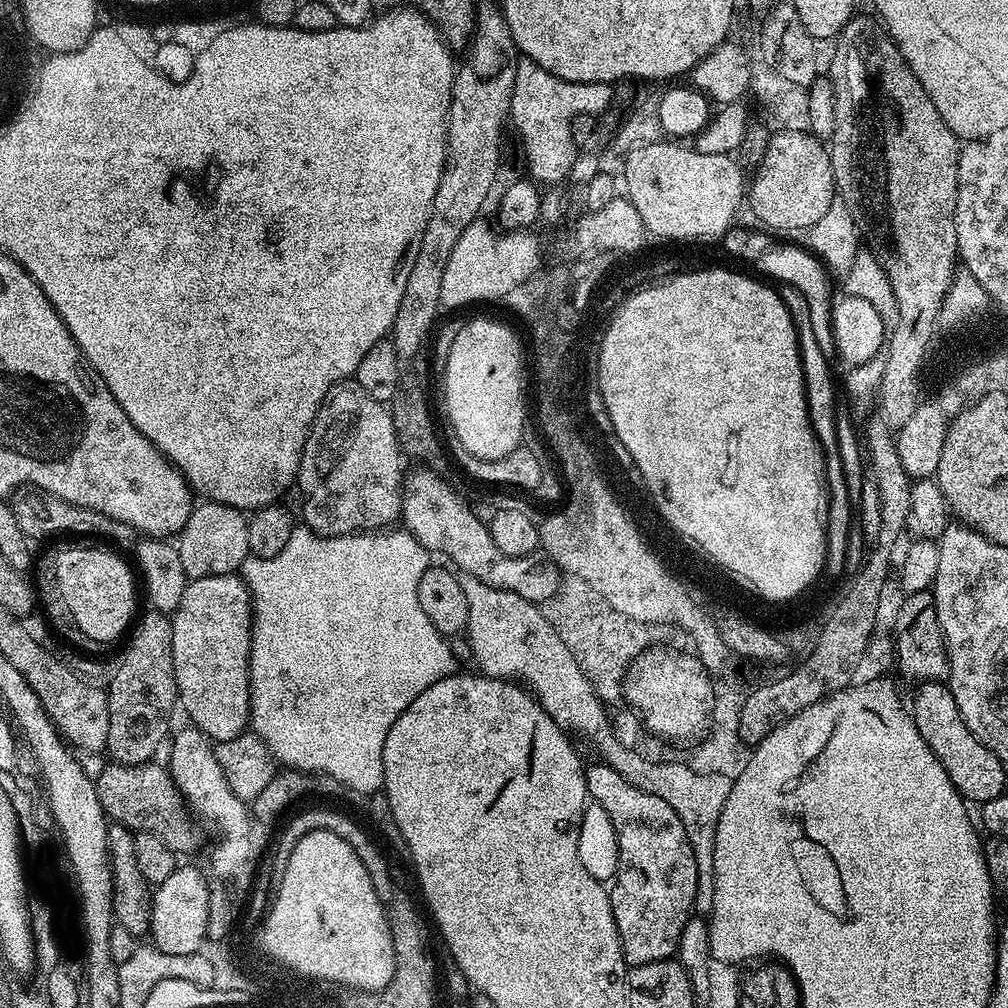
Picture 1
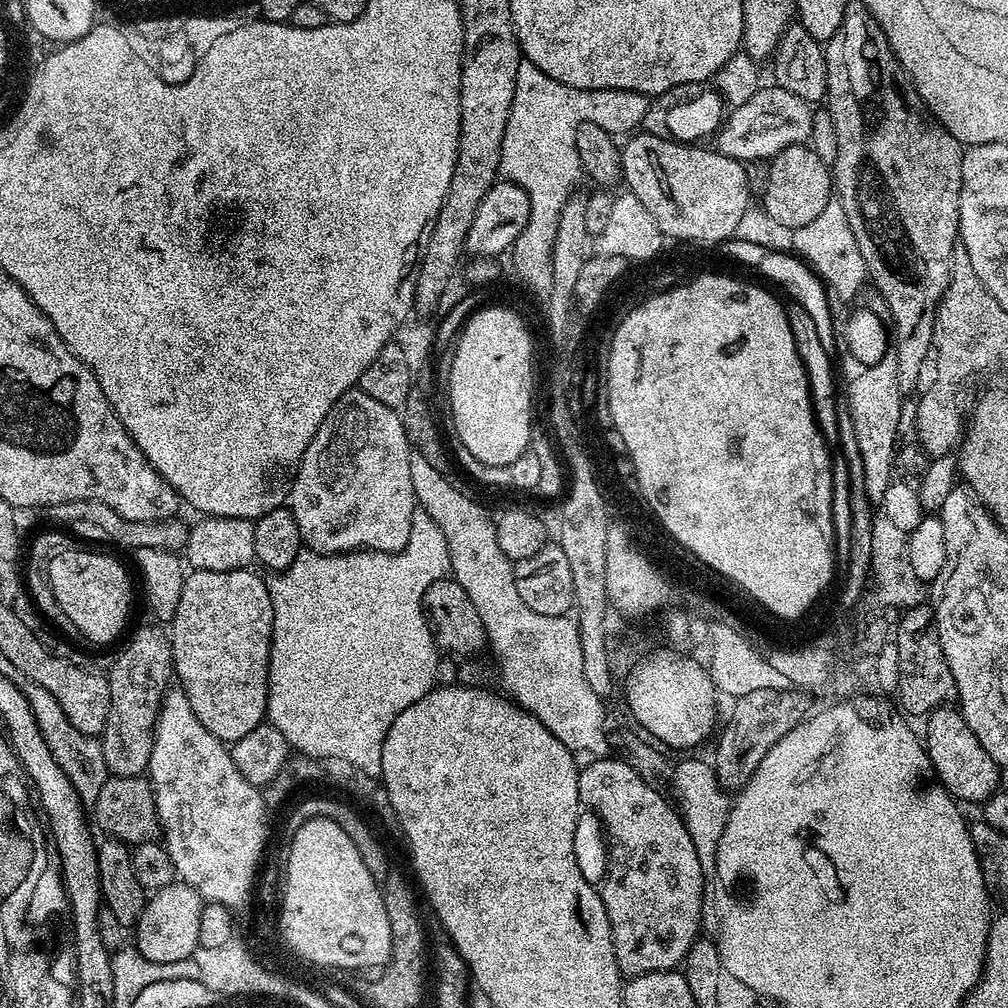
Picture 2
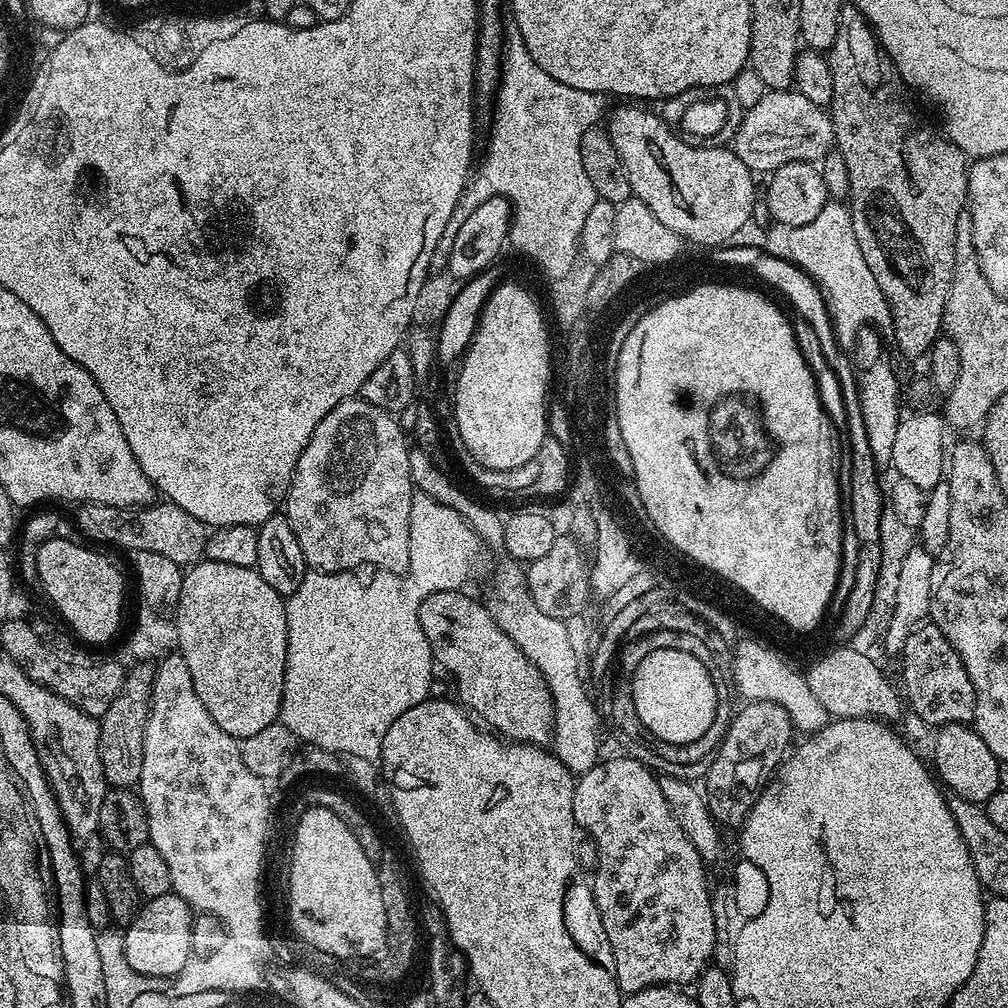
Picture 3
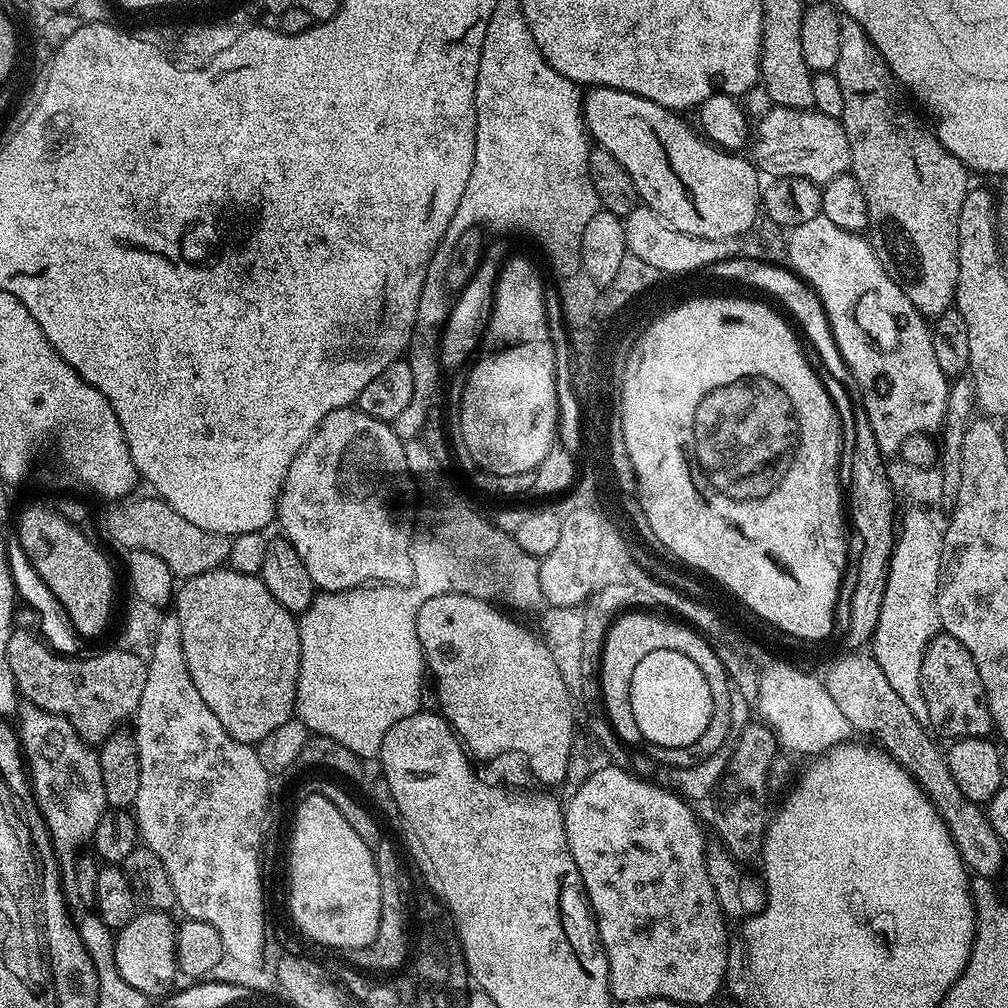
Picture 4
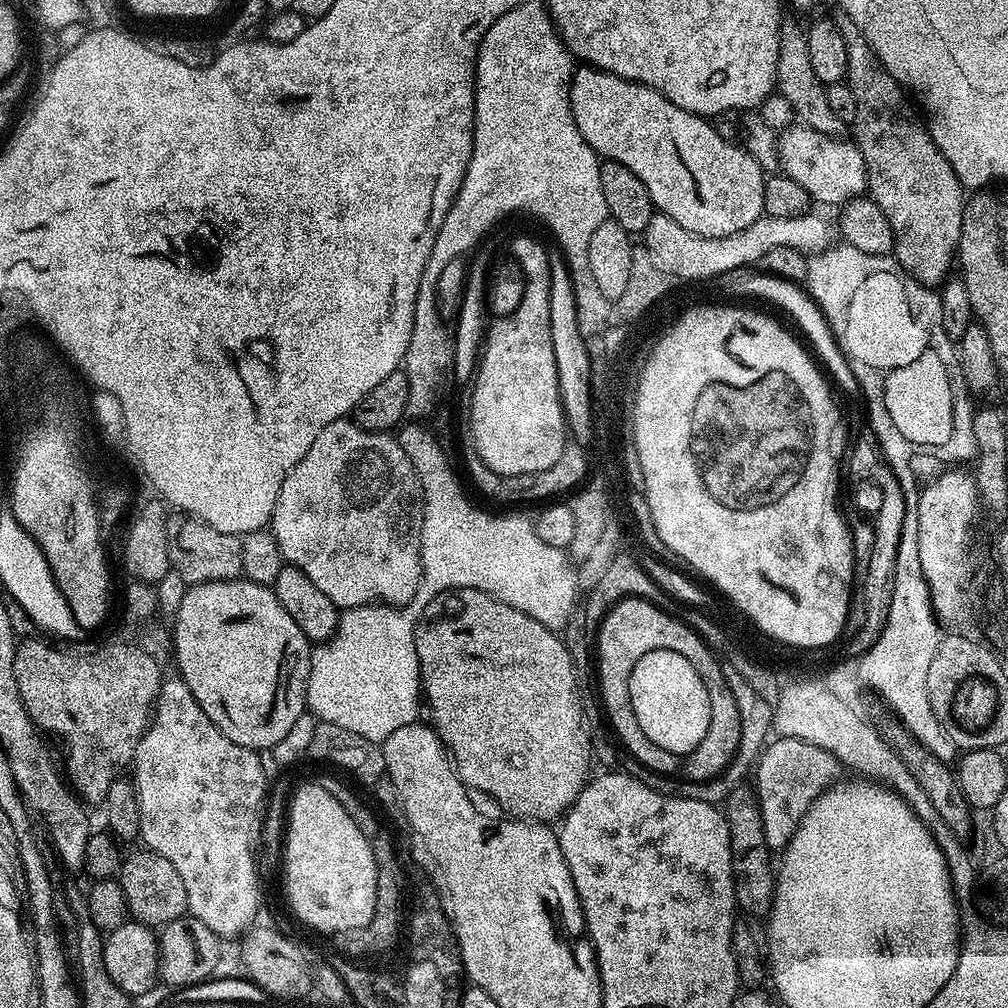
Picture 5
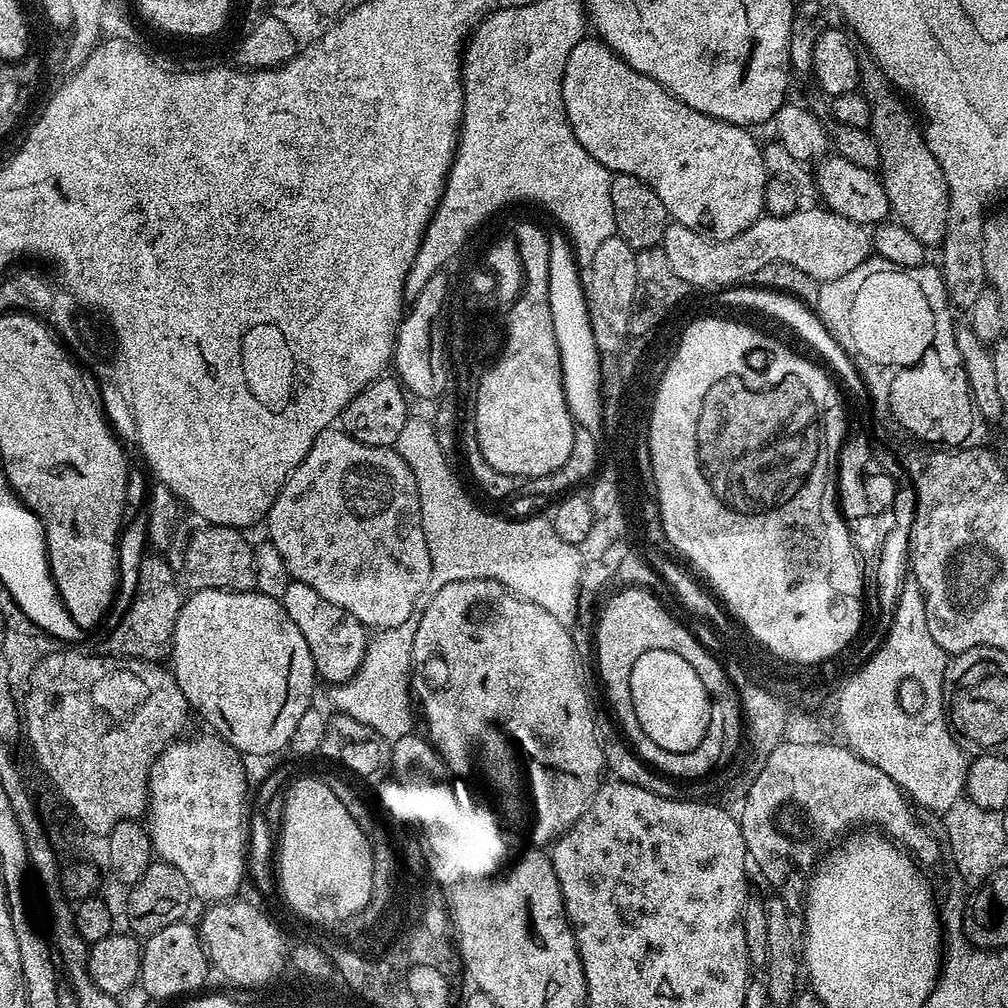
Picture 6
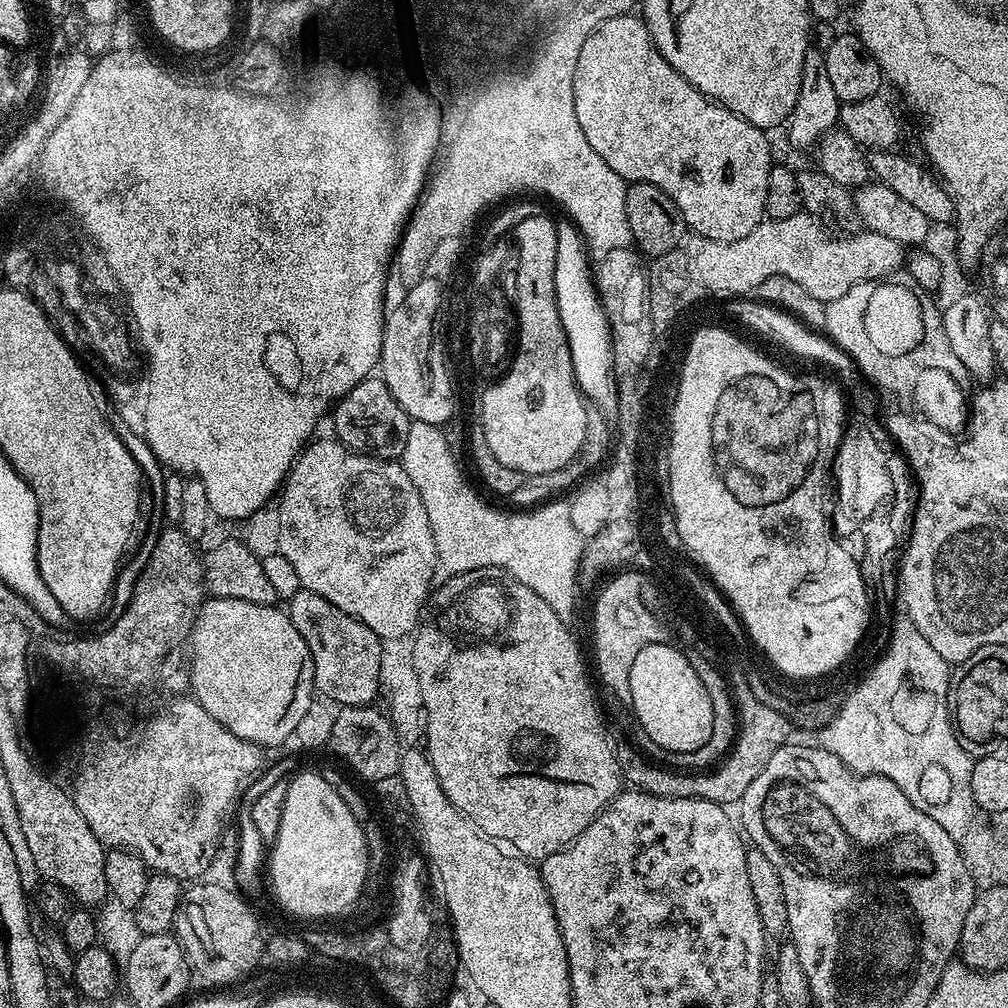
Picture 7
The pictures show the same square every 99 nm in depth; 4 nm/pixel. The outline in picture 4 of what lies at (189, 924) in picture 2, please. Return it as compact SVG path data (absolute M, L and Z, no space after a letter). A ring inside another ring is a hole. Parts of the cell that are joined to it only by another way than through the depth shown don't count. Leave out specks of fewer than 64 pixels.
M151 910L137 911L133 920L116 932L116 945L114 946L114 962L118 966L118 974L134 986L134 990L142 990L149 998L160 996L172 984L172 979L177 979L176 967L176 930L177 925L172 924L171 915L168 912L154 912Z

